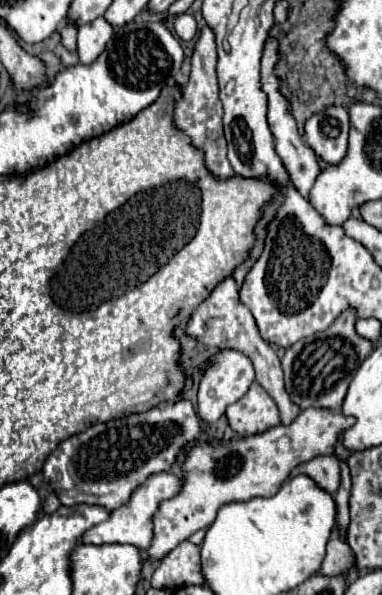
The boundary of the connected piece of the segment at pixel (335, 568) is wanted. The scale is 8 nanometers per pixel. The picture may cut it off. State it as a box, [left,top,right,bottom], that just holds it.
[317,525,355,577]

